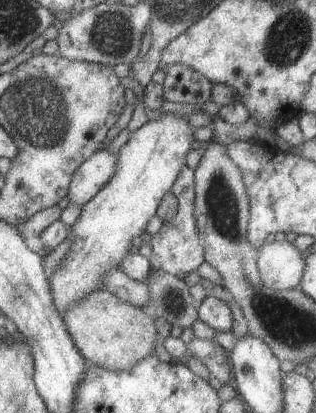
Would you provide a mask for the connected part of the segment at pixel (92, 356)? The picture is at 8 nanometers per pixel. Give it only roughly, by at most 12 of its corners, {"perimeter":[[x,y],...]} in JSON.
{"perimeter":[[107,289],[63,317],[86,361],[118,372],[163,341]]}

